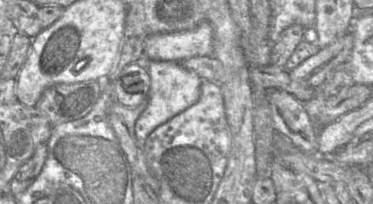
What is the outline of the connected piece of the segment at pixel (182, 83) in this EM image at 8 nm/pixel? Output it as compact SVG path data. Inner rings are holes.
M145 56L136 63L144 66L150 75L147 106L135 124L137 141L143 147L147 137L158 126L185 111L199 100L201 95L200 86L204 79L184 68L179 62L151 60Z

